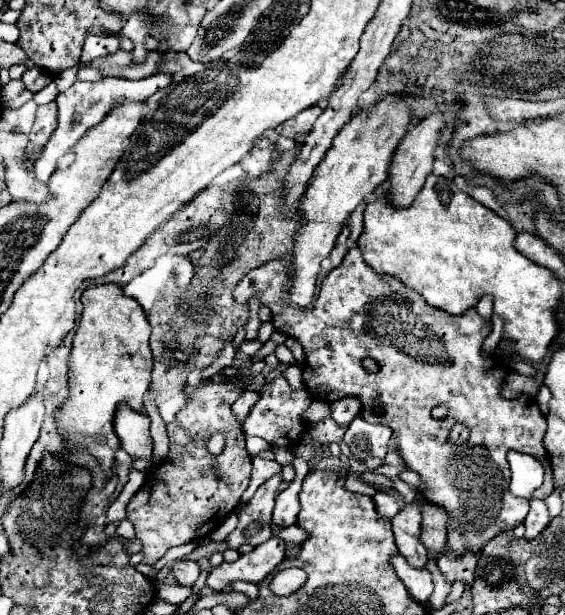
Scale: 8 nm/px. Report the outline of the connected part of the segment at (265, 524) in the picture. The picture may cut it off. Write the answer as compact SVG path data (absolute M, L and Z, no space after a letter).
M281 475L265 481L249 499L249 503L239 511L239 525L227 537L227 545L231 549L239 549L245 543L255 547L255 543L261 545L271 537L271 511L275 505L275 493L279 483Z

